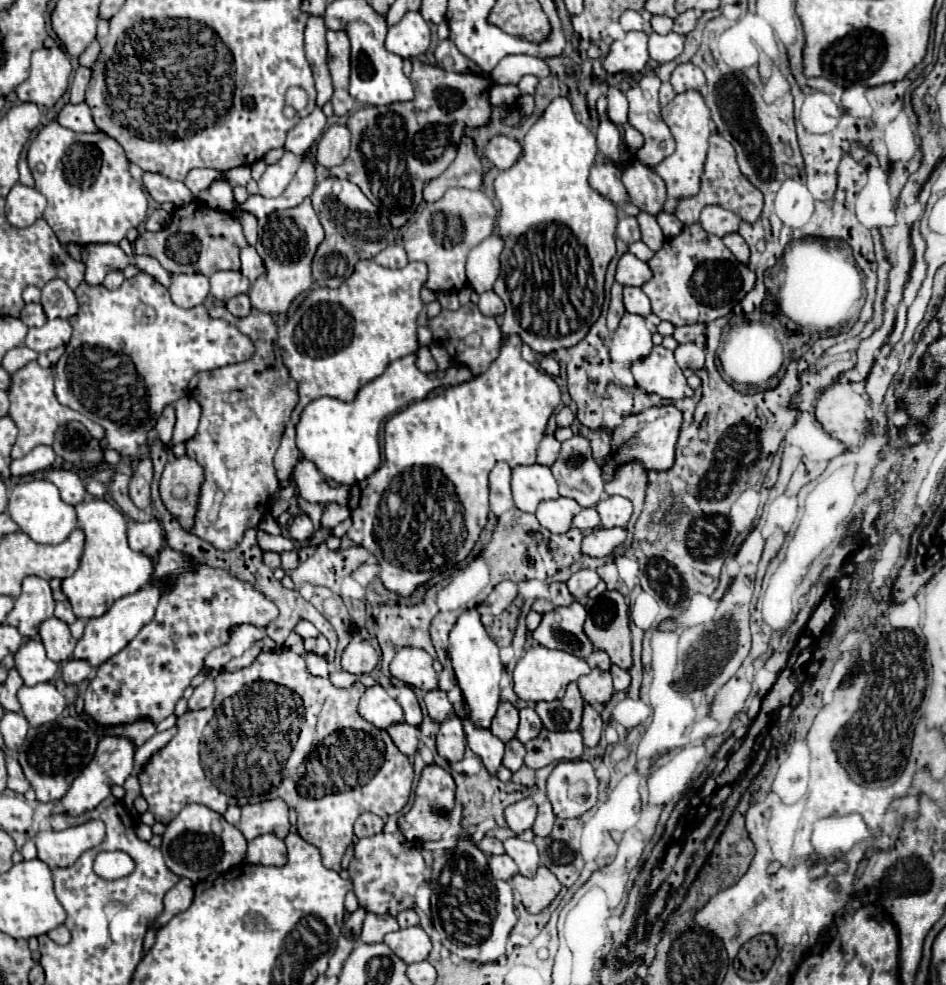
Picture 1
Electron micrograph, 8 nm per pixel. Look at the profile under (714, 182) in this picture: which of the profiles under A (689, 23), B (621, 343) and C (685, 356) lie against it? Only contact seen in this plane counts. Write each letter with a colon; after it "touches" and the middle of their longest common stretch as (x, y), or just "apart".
A: apart
B: apart
C: apart

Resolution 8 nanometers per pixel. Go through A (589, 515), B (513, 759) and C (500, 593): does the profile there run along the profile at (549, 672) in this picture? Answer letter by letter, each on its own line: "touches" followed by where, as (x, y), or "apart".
A: apart
B: apart
C: apart

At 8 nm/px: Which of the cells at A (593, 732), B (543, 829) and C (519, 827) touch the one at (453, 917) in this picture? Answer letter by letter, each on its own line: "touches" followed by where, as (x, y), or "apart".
A: apart
B: apart
C: apart

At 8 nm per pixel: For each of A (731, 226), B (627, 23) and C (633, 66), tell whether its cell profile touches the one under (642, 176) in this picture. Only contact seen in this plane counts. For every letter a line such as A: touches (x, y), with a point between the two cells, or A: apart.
A: apart
B: apart
C: apart

